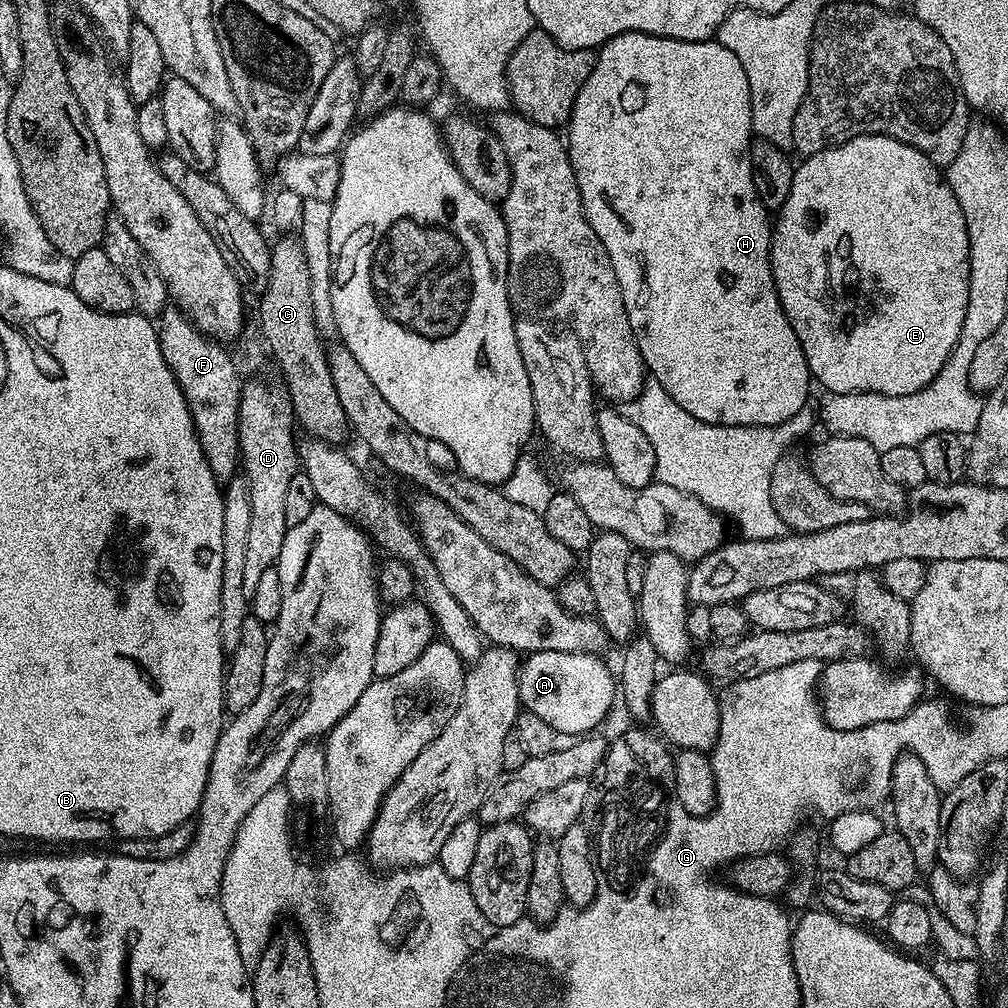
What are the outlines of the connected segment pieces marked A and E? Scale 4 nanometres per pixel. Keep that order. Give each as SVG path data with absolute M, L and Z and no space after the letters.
M534 652L531 653L521 663L520 666L520 703L523 705L525 709L529 712L533 712L534 714L538 714L538 718L542 718L542 722L550 722L550 726L554 729L557 734L564 738L580 738L585 734L592 734L597 731L596 728L600 723L603 722L604 719L608 716L608 711L612 708L612 703L617 703L618 700L618 680L614 675L613 669L612 672L607 668L606 665L600 661L601 657L599 655L593 654L591 652Z
M855 136L835 144L832 148L822 150L813 156L803 157L795 165L792 173L792 185L786 202L778 210L772 230L772 277L776 283L776 293L782 302L782 310L786 318L790 318L790 326L794 326L794 334L798 334L798 342L802 346L802 354L806 354L808 370L813 381L816 380L824 387L825 393L837 392L838 394L850 394L851 392L877 392L887 396L901 396L902 394L914 394L922 390L942 370L946 358L950 358L950 350L958 342L958 334L962 334L962 318L966 318L966 302L970 298L970 238L966 230L966 218L962 218L962 206L958 206L958 198L954 198L954 190L950 190L945 173L937 168L936 164L926 154L914 150L914 146L906 146L906 142L898 142L889 136Z

